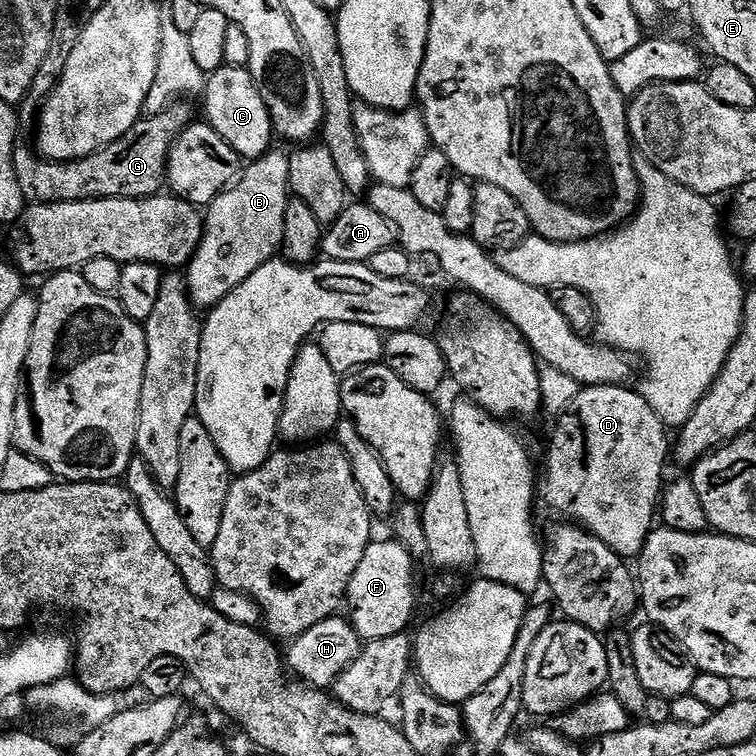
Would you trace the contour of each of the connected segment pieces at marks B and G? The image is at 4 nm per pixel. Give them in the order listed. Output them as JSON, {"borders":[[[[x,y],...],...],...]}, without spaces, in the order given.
{"borders":[[[[270,150],[262,158],[251,161],[243,169],[239,179],[207,206],[204,216],[204,237],[192,260],[186,266],[188,298],[197,309],[211,310],[221,304],[234,289],[242,286],[242,282],[246,282],[246,278],[250,278],[250,274],[254,274],[254,270],[258,270],[258,266],[273,259],[281,251],[286,206],[290,199],[288,186],[290,162],[287,151],[276,151]]],[[[173,102],[164,112],[140,119],[122,138],[81,160],[46,160],[31,147],[17,146],[12,161],[18,186],[25,198],[37,204],[102,198],[147,200],[149,196],[159,196],[166,188],[171,148],[193,120],[188,102]]]]}

